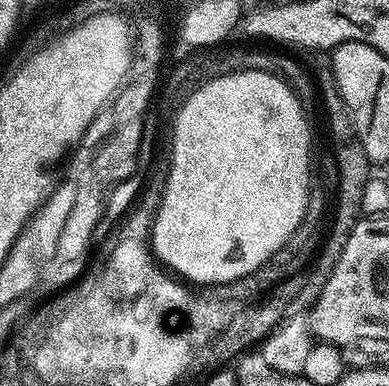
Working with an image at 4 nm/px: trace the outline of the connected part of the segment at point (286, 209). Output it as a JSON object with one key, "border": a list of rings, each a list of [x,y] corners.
{"border":[[[256,71],[216,76],[210,83],[201,84],[199,90],[192,92],[182,104],[185,105],[181,108],[181,115],[173,124],[173,161],[169,164],[169,177],[164,177],[161,205],[153,220],[153,254],[170,273],[186,281],[194,280],[189,281],[194,285],[232,282],[235,278],[243,278],[243,274],[251,274],[251,270],[263,266],[267,258],[278,255],[305,216],[305,207],[308,204],[305,199],[305,123],[301,121],[301,112],[297,112],[297,104],[293,104],[293,96],[289,96],[289,92],[285,92],[285,88],[277,84],[277,80],[269,80],[269,76],[258,76]]]}

